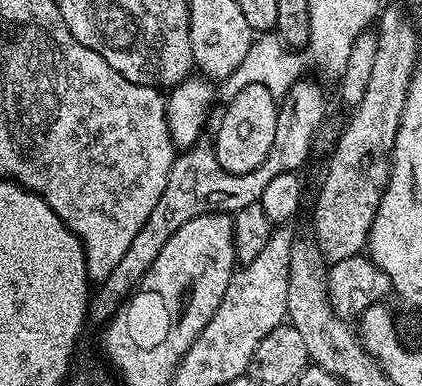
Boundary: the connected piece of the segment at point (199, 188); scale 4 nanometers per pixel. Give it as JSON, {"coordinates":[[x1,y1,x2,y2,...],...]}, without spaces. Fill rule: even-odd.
{"coordinates":[[306,81,294,83,279,103,273,149,269,149,269,157,265,157,265,161,261,161,261,165,257,165,253,173,230,175,217,161,214,146,196,145,186,148,175,160,169,173,169,181,165,185,165,193,161,193,161,201,157,201,157,209,153,209,149,221,141,225,141,233,133,237,133,245,129,245,125,257,121,257,121,261,113,265,113,273,109,273,109,277,98,284,96,291,99,292,90,296,90,318,96,319,99,325,106,324,127,296,138,287,153,261,157,261,157,253,165,249,165,241,169,241,169,237,173,237,173,233,177,233,177,229,181,229,185,221,198,215,234,213,245,209,245,205,253,205,259,201,261,193,265,193,265,185,269,185,273,177,290,171,302,172,302,167,311,155,311,145,315,139,317,141,324,126,322,123,326,115,327,99,323,96,322,89,317,84]]}

